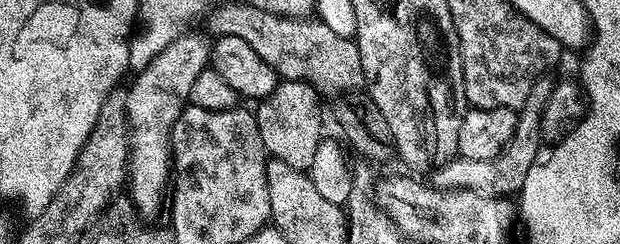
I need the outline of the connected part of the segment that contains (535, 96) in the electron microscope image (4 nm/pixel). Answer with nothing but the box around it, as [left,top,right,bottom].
[431,79,553,199]

